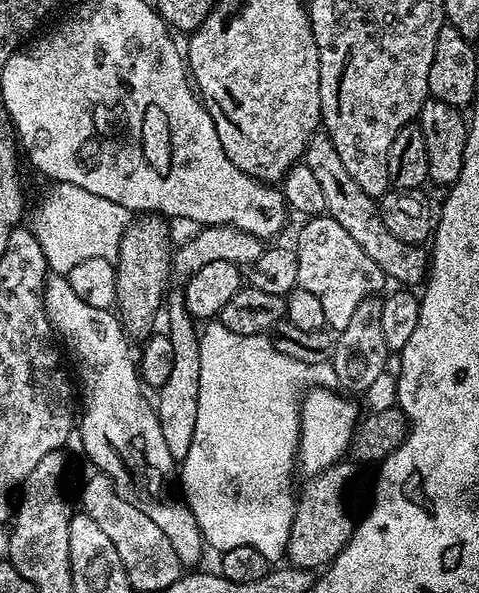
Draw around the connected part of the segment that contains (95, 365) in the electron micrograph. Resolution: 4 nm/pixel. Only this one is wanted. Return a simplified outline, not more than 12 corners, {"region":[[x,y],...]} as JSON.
{"region":[[64,275],[44,310],[84,388],[85,455],[170,539],[206,542],[112,309]]}

